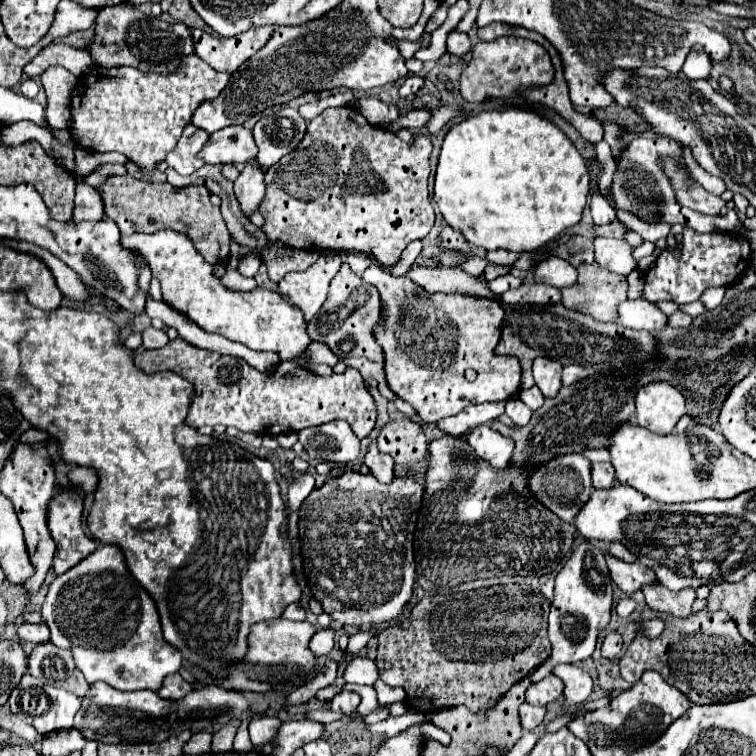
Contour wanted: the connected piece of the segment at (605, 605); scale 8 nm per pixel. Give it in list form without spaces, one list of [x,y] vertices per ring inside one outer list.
[[[583,541],[565,567],[559,571],[557,581],[555,581],[555,599],[551,601],[551,611],[549,611],[549,639],[553,643],[553,653],[549,661],[545,661],[539,669],[533,671],[533,675],[549,673],[553,667],[563,665],[563,663],[581,663],[591,657],[595,651],[597,635],[601,629],[607,627],[609,615],[611,615],[611,603],[613,603],[613,593],[611,593],[611,577],[609,569],[605,563],[605,551],[599,547],[599,543]]]

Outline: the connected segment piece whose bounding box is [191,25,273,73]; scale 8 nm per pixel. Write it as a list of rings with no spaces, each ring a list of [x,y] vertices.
[[[271,25],[241,33],[239,39],[237,37],[225,39],[225,37],[209,35],[201,29],[191,31],[195,53],[203,61],[207,61],[215,71],[227,71],[227,73],[237,71],[237,67],[243,61],[247,61],[253,53],[257,53],[269,41],[271,33],[273,33]]]

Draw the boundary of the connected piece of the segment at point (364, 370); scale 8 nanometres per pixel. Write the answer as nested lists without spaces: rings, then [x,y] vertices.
[[[349,357],[343,360],[343,363],[345,363],[346,366],[351,366],[357,369],[365,379],[369,379],[369,377],[377,379],[381,395],[383,395],[385,399],[389,399],[389,401],[393,399],[393,391],[391,391],[389,385],[387,385],[387,379],[385,379],[383,365],[381,365],[381,363],[369,361],[369,359],[365,359],[365,357]]]

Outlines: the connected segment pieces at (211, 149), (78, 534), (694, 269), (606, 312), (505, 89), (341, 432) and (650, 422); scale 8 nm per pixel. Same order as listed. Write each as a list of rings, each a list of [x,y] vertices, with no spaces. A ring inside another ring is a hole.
[[[225,127],[209,137],[205,149],[201,149],[201,157],[205,163],[231,163],[243,165],[257,157],[257,145],[253,135],[245,127]]]
[[[59,487],[55,497],[49,499],[47,527],[49,527],[53,541],[57,543],[57,553],[55,553],[55,573],[57,575],[69,571],[73,565],[77,565],[77,561],[85,559],[87,555],[91,555],[97,549],[97,541],[87,537],[81,527],[81,511],[83,511],[83,493],[77,493],[71,487],[65,487],[65,489]]]
[[[689,227],[683,229],[681,239],[681,259],[677,261],[669,249],[661,251],[655,267],[645,273],[643,297],[649,301],[673,301],[677,305],[697,301],[699,295],[709,287],[727,287],[741,273],[745,273],[747,263],[751,265],[749,241],[739,233],[697,233]]]
[[[597,263],[577,267],[579,279],[573,287],[561,289],[563,305],[593,315],[597,321],[615,321],[617,305],[627,299],[627,277],[617,277]]]
[[[501,37],[491,43],[477,43],[465,71],[461,73],[461,95],[469,103],[481,103],[487,97],[519,97],[523,89],[547,85],[553,81],[553,65],[545,47],[519,37]]]
[[[331,421],[319,427],[307,427],[299,433],[299,441],[311,459],[349,463],[355,461],[361,445],[347,421]]]
[[[655,381],[639,387],[635,395],[635,405],[637,425],[661,435],[671,433],[681,415],[685,415],[683,393],[667,381]]]

